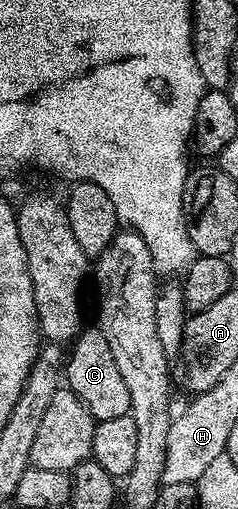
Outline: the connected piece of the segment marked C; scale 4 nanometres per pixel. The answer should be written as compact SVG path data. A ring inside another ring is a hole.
M97 328L84 329L83 333L75 339L70 350L65 358L66 389L72 390L86 404L96 423L117 420L117 416L130 414L129 388L125 388L125 380L121 377L121 372L117 372L113 352L109 352L109 344L102 332Z

